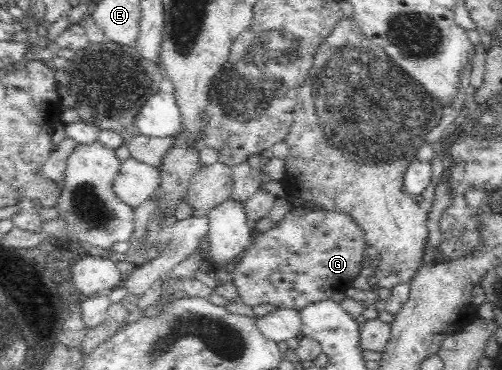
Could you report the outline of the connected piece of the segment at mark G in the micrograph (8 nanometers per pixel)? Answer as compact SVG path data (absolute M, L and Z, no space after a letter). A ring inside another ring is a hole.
M305 209L305 212L289 212L269 232L259 234L253 246L241 256L232 279L238 292L239 303L251 307L257 304L272 304L277 309L290 308L300 311L315 302L331 299L329 288L345 292L345 288L351 287L359 276L365 246L368 245L364 231L345 211L309 212L309 209Z

